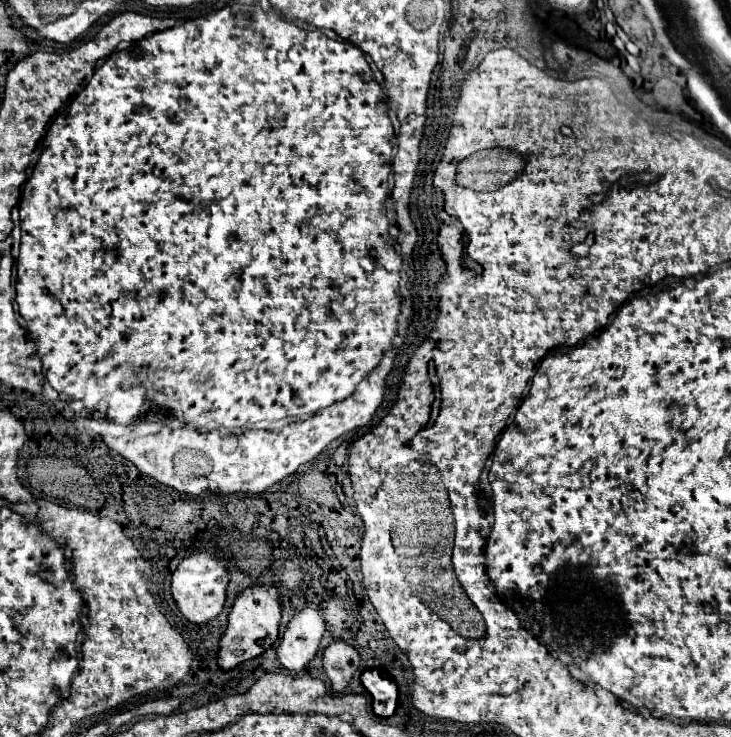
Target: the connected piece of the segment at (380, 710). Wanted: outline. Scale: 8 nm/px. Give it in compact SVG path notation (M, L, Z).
M366 670L360 676L360 680L362 680L362 686L372 696L374 714L378 714L380 718L390 718L398 708L398 686L396 686L396 682L378 670Z

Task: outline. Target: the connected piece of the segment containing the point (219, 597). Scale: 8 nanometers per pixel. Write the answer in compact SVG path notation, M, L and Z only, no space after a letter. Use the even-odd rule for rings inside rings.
M190 550L190 554L180 562L176 572L172 574L172 596L180 608L180 612L190 620L190 622L210 622L216 618L226 602L226 586L230 582L228 568L224 560L210 550Z

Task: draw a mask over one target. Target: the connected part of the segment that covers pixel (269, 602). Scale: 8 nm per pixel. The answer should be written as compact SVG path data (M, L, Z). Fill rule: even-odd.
M276 584L244 588L234 600L234 606L228 616L228 628L220 640L220 652L218 652L220 668L230 670L240 662L256 658L266 648L270 648L278 640L280 618L282 618L282 596Z

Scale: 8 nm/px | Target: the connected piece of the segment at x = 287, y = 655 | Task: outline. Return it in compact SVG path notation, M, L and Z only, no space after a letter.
M314 608L300 610L286 626L286 632L276 648L278 660L290 672L300 672L314 660L320 640L326 632L324 616Z

